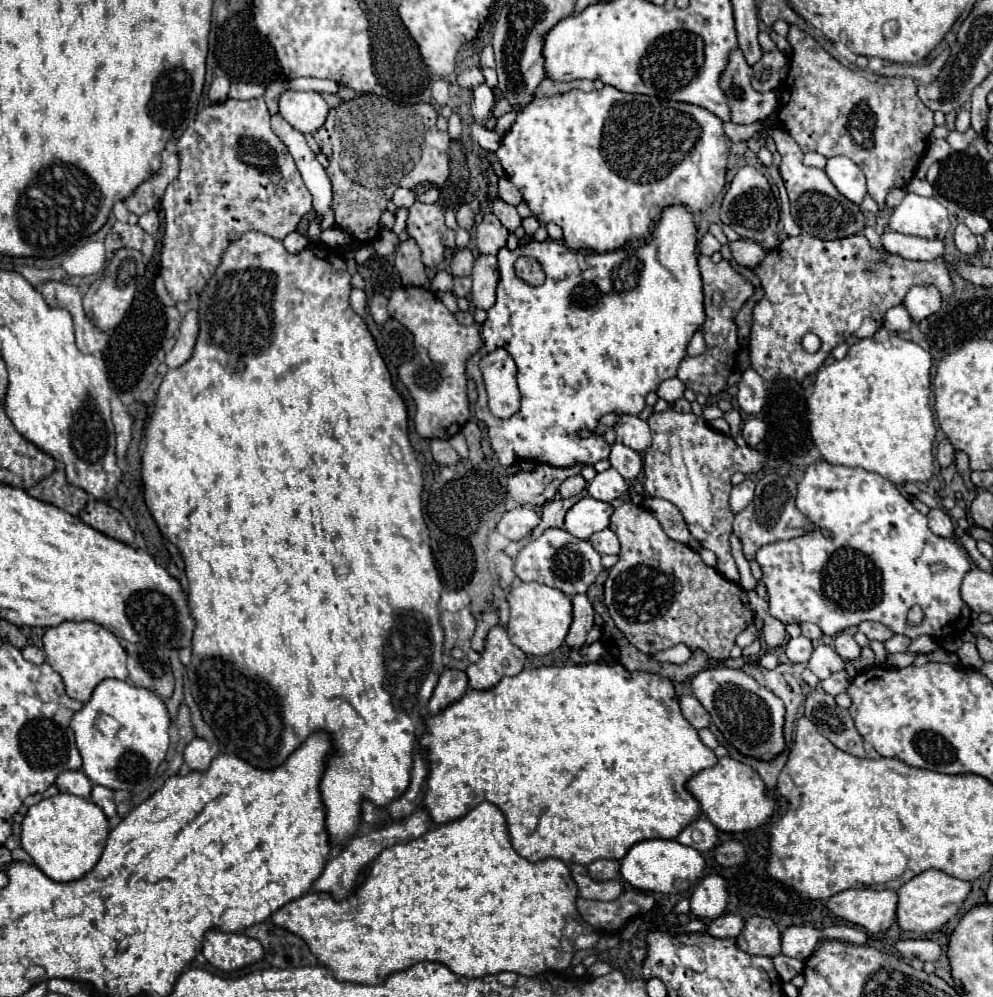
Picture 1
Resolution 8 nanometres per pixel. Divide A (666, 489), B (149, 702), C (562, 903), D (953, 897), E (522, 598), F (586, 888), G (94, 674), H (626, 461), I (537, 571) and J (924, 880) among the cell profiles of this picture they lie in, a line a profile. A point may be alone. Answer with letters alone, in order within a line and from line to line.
A
B
C
D J
E
F
G
H
I

